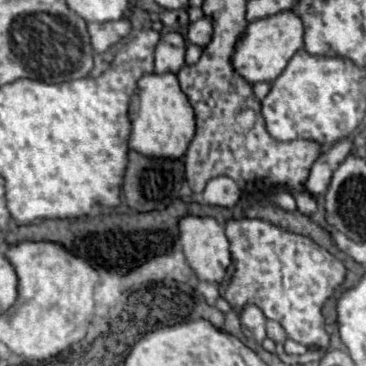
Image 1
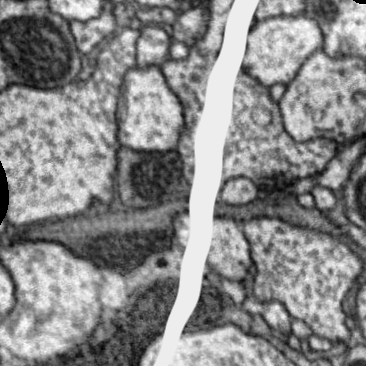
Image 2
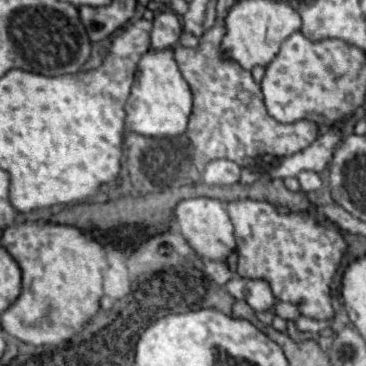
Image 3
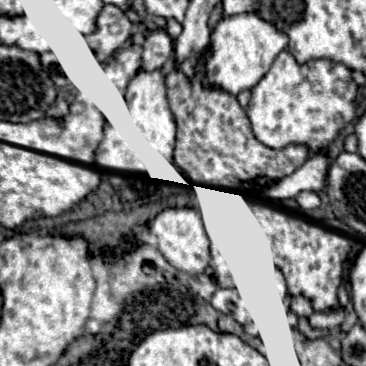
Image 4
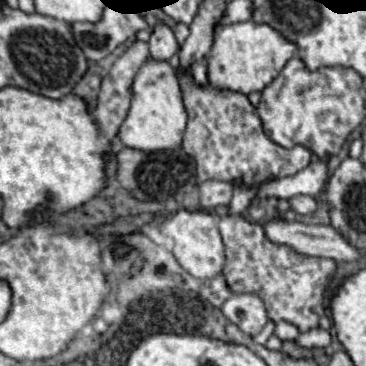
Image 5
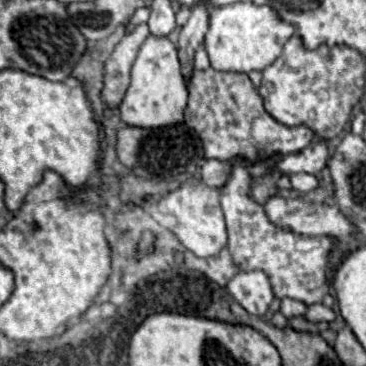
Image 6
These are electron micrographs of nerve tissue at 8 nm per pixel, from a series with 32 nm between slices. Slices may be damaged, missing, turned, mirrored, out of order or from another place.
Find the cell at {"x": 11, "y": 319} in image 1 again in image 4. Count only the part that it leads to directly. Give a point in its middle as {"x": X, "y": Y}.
{"x": 48, "y": 287}

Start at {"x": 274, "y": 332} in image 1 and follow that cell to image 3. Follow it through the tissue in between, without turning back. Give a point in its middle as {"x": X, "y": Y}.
{"x": 287, "y": 311}

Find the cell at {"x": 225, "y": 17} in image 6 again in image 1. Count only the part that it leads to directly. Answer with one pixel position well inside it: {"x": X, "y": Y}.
{"x": 261, "y": 53}

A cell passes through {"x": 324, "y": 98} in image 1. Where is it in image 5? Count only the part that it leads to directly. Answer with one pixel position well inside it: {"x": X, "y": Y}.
{"x": 318, "y": 110}

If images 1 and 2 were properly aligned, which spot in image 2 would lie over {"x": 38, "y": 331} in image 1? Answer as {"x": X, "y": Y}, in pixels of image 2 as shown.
{"x": 42, "y": 336}

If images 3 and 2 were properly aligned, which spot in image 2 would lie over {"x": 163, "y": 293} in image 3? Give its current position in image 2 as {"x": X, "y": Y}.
{"x": 161, "y": 307}

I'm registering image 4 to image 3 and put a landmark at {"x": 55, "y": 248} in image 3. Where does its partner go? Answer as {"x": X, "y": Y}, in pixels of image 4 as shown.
{"x": 42, "y": 267}

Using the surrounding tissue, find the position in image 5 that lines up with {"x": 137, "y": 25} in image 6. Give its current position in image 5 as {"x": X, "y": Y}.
{"x": 136, "y": 45}

